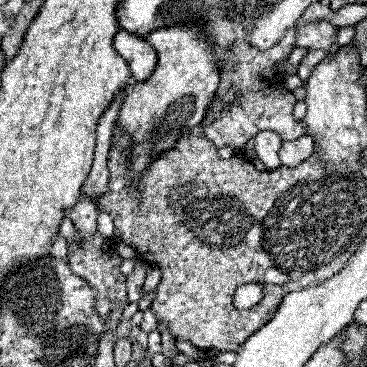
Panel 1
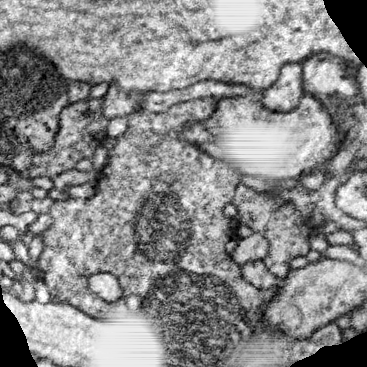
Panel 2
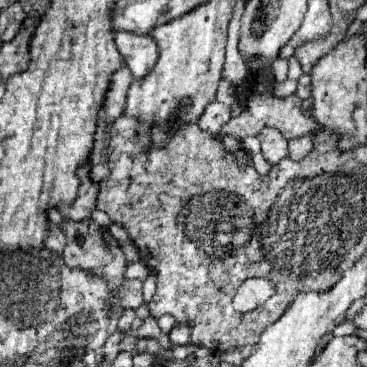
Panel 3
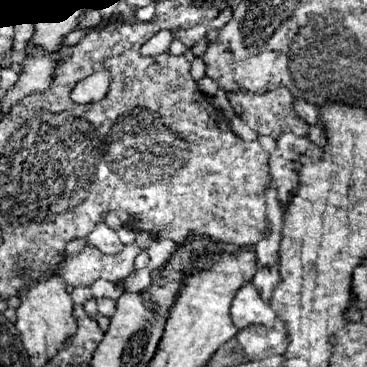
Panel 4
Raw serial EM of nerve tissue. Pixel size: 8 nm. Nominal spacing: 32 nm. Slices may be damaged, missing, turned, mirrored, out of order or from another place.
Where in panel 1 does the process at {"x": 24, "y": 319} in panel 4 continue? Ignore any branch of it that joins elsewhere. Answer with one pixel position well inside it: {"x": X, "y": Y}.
{"x": 336, "y": 102}

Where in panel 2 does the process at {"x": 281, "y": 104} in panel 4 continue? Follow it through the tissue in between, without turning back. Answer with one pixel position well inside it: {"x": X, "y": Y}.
{"x": 82, "y": 128}

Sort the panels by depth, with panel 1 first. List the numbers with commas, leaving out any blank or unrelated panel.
1, 2, 3, 4

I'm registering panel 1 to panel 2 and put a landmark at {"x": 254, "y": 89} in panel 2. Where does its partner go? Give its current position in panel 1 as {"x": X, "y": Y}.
{"x": 124, "y": 82}

